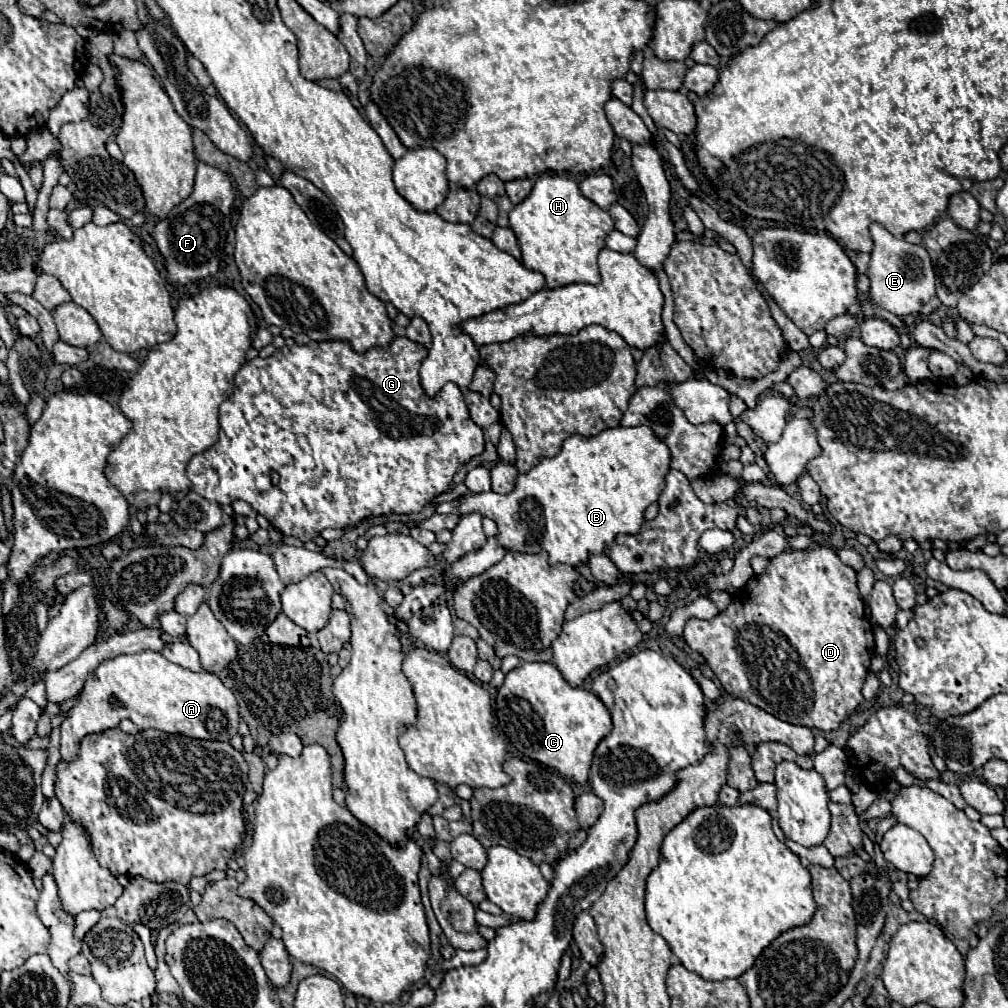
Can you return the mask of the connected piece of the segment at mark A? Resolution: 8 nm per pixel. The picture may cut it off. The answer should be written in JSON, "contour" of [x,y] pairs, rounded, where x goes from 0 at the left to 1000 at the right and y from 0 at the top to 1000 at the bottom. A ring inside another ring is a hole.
{"contour":[[[156,646],[118,650],[102,656],[96,668],[88,670],[78,697],[68,703],[61,719],[61,751],[74,755],[82,731],[116,721],[120,713],[130,713],[138,723],[158,723],[191,733],[227,735],[237,723],[237,701],[231,686],[211,668],[191,668],[166,656]]]}

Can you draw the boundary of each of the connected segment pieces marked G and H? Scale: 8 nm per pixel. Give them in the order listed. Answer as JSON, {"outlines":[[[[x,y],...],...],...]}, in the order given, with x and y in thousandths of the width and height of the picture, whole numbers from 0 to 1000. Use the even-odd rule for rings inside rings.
{"outlines":[[[[392,334],[384,344],[368,344],[362,350],[352,350],[346,338],[311,338],[307,342],[281,344],[265,356],[255,354],[251,358],[245,358],[233,372],[233,390],[217,404],[217,438],[209,445],[191,451],[186,461],[186,473],[191,479],[191,487],[207,497],[215,497],[217,501],[227,501],[233,495],[241,495],[281,531],[303,535],[303,539],[309,537],[313,529],[318,529],[324,523],[342,525],[368,511],[416,509],[434,491],[443,487],[449,471],[457,461],[461,461],[467,453],[479,449],[479,426],[467,418],[457,386],[451,380],[443,380],[432,394],[426,394],[420,388],[416,378],[416,364],[422,354],[424,346],[420,342],[404,334]],[[386,428],[394,428],[394,434],[390,434]],[[269,465],[277,469],[275,479],[269,477]]],[[[539,172],[527,191],[505,211],[505,225],[515,237],[519,263],[541,275],[545,287],[566,281],[596,281],[592,251],[600,245],[600,235],[608,229],[602,209],[576,193],[574,184],[559,172]]]]}

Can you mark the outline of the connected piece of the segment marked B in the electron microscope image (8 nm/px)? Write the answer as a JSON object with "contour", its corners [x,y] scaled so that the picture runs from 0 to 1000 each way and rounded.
{"contour":[[[608,424],[598,426],[588,434],[566,432],[559,438],[557,447],[551,453],[539,455],[523,469],[515,470],[513,481],[507,489],[497,491],[491,487],[463,489],[457,507],[475,505],[481,513],[487,513],[495,523],[495,537],[505,547],[535,549],[543,547],[547,561],[580,559],[586,549],[598,549],[614,529],[632,529],[638,519],[638,507],[652,497],[660,483],[660,471],[664,469],[664,443],[642,424]]]}

